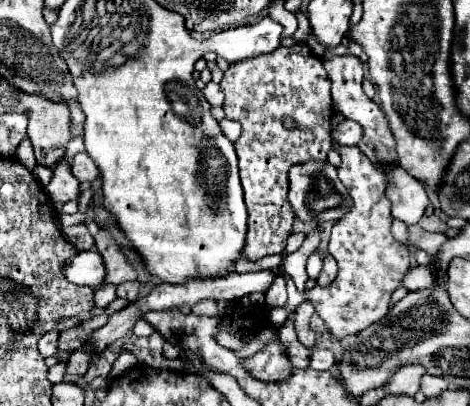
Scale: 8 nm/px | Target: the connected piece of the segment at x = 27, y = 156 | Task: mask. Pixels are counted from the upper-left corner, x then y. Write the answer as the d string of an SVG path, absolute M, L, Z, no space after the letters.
M25 139L25 141L19 145L19 149L17 149L17 159L19 159L19 163L25 165L29 171L33 171L33 167L37 165L35 155L33 155L33 145L31 145L29 139Z

